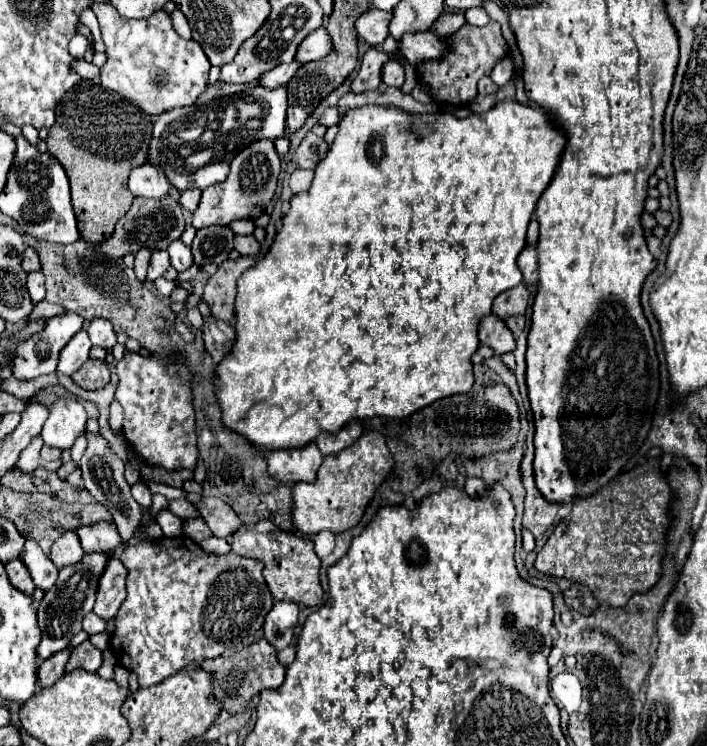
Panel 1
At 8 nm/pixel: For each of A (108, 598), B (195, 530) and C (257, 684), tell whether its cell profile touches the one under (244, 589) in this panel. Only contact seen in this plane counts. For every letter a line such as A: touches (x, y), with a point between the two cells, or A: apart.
A: touches (125, 583)
B: touches (189, 537)
C: touches (226, 654)

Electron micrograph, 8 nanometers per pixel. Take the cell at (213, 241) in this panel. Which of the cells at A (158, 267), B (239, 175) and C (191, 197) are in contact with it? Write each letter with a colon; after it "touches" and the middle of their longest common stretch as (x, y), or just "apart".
A: apart
B: touches (211, 225)
C: apart

